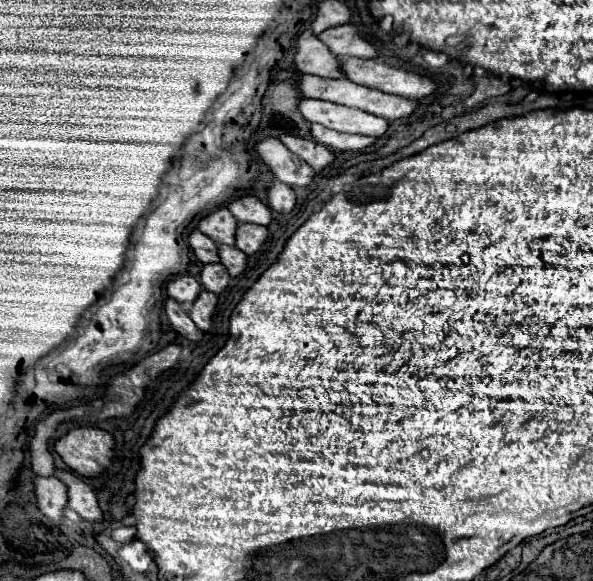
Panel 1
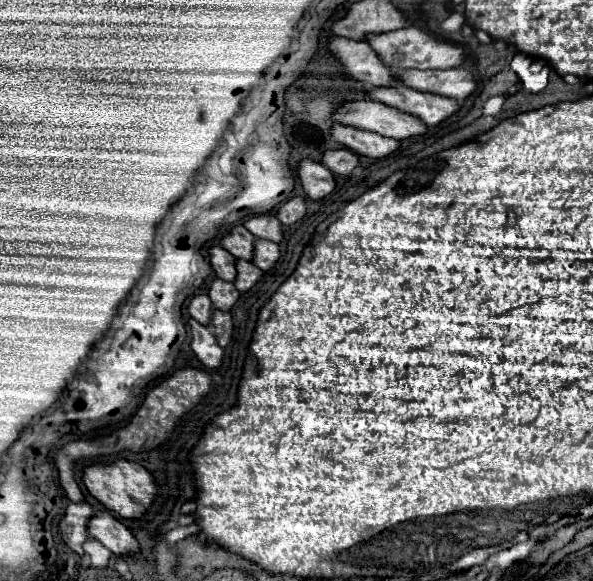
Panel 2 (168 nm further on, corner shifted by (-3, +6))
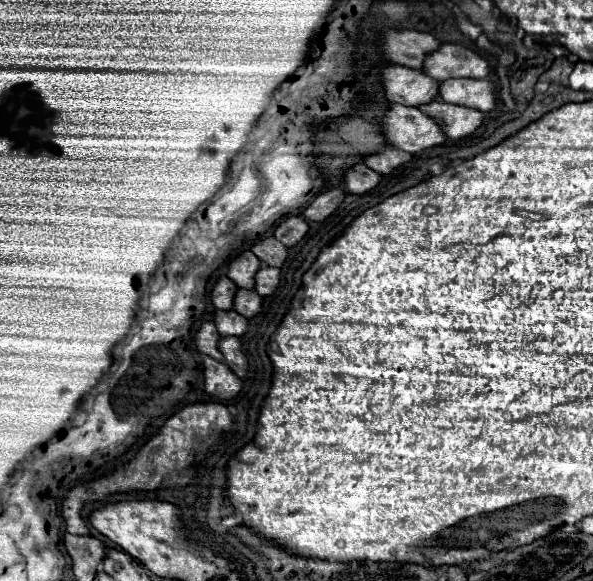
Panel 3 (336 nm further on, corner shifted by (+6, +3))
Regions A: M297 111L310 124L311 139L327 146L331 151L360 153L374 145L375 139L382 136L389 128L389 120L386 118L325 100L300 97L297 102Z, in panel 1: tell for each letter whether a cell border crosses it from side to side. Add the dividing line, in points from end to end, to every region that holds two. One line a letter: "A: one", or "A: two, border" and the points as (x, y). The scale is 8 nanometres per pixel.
A: two, border (310, 124), (312, 122), (320, 123), (338, 131), (369, 135), (375, 138)

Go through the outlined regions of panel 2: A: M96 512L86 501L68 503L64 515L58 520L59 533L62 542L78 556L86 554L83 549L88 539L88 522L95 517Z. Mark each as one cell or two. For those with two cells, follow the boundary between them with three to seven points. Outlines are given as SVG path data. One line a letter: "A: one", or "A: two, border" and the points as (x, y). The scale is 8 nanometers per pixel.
A: one

